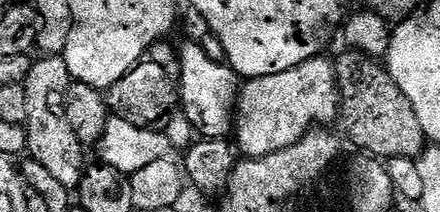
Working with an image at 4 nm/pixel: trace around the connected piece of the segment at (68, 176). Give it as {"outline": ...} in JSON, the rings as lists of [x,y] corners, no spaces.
{"outline":[[[38,57],[32,63],[23,85],[27,92],[25,126],[29,136],[28,157],[43,164],[44,168],[47,168],[69,191],[76,191],[87,169],[87,161],[85,162],[87,150],[82,146],[79,136],[75,136],[75,128],[71,128],[71,120],[67,120],[65,95],[69,93],[71,79],[64,57]]]}

